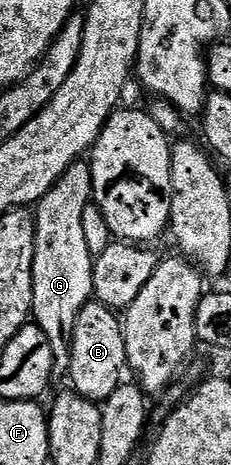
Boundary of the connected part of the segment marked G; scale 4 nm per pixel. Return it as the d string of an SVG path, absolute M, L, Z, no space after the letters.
M85 161L73 162L65 175L35 206L35 259L32 260L32 320L47 335L53 352L53 371L68 374L69 344L77 313L93 294L93 262L83 230L83 211L93 190L92 168Z

